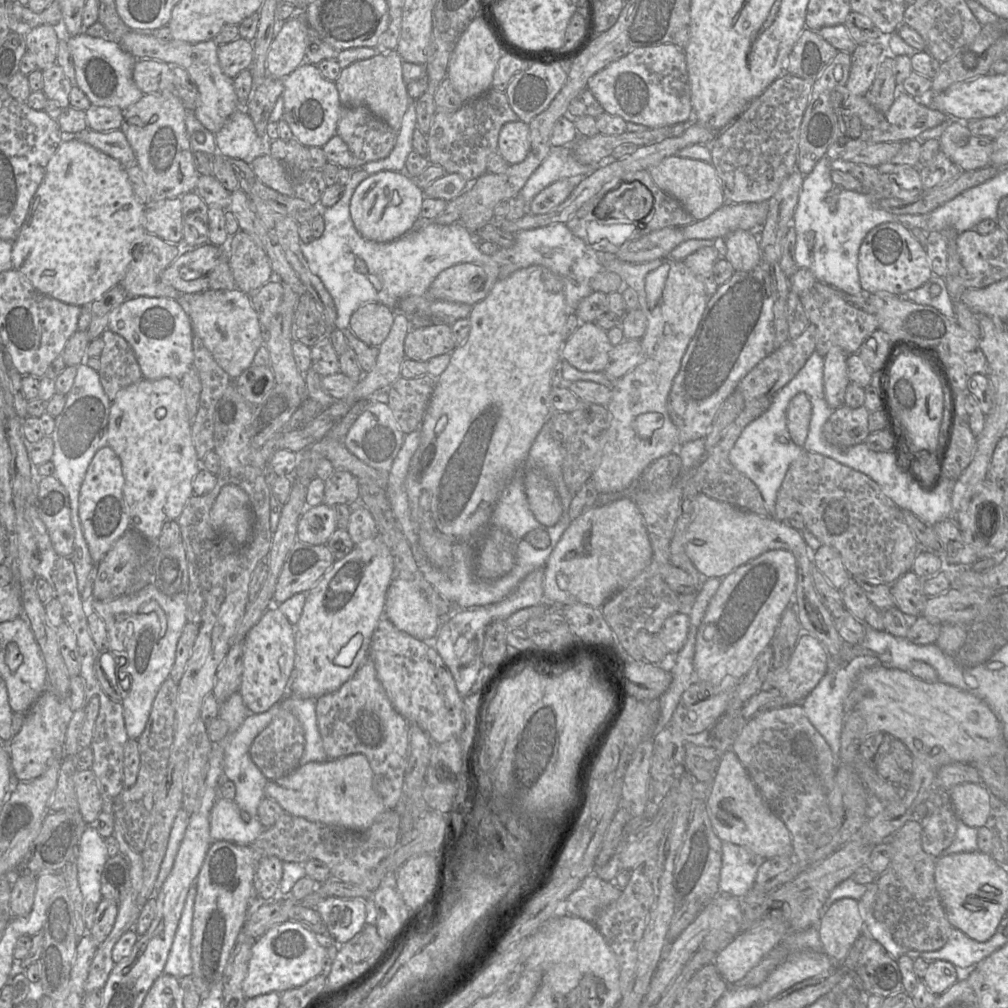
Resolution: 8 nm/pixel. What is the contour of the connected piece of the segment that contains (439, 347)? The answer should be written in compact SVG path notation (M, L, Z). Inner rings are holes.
M444 323L412 328L404 341L406 358L418 362L428 362L436 356L451 354L455 348L451 325Z

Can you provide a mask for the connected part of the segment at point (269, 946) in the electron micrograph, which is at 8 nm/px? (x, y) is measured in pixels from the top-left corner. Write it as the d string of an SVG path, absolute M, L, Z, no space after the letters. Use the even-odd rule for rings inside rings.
M287 920L270 928L255 940L251 948L248 972L242 989L246 999L299 987L327 971L327 951L317 935L300 922Z

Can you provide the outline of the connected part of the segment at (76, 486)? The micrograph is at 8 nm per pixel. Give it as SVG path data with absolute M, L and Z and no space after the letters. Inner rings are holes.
M85 362L79 364L77 373L74 379L71 390L66 395L66 402L62 412L55 418L55 427L51 434L54 442L54 453L51 461L55 467L55 476L66 489L71 508L71 522L74 529L74 551L69 556L74 563L75 573L77 577L78 589L82 597L82 592L87 582L87 578L95 564L91 558L88 545L86 543L81 521L79 518L79 495L82 482L84 480L87 468L94 457L95 453L102 447L107 445L108 442L108 420L110 413L111 402L105 394L103 387L100 383L99 374L97 371L89 367Z

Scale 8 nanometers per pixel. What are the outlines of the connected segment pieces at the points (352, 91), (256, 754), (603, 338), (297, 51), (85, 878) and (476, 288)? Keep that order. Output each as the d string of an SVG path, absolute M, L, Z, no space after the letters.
M396 49L355 61L341 70L335 84L342 106L364 106L385 120L395 131L401 129L402 120L411 100L404 82L403 59Z
M281 708L269 725L254 739L250 756L268 780L279 779L300 765L304 752L304 730L297 717L289 710Z
M585 322L564 342L561 357L580 371L603 372L612 347L607 331L594 322Z
M294 16L282 24L274 36L266 58L267 76L284 79L306 61L309 26L303 16Z
M88 825L77 849L78 882L87 904L97 906L102 900L101 875L108 858L105 838L93 825Z
M460 263L442 271L430 285L427 295L438 301L474 306L483 300L498 280L498 267Z

